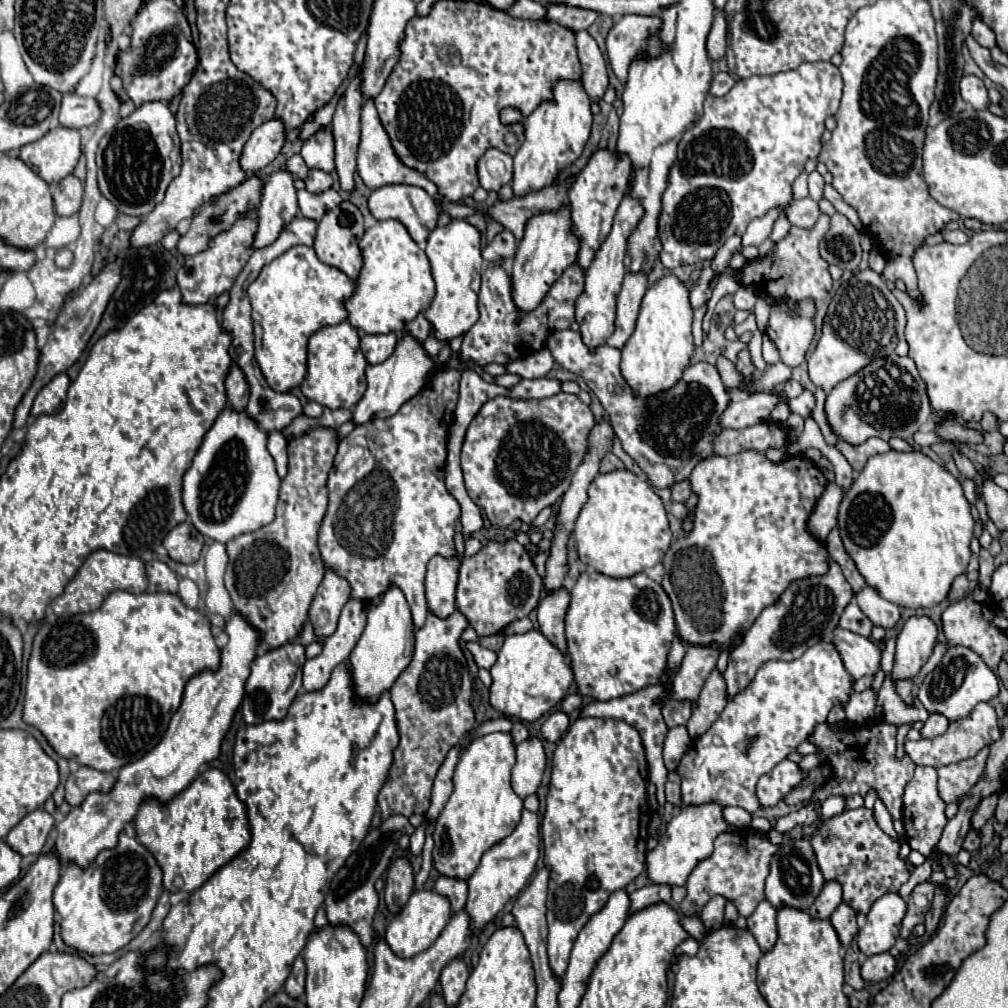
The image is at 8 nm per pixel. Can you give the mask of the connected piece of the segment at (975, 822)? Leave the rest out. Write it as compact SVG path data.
M990 795L990 797L980 799L980 803L976 805L976 809L974 809L972 817L970 817L970 827L974 831L980 831L986 825L986 821L994 817L996 803L998 803L998 795Z

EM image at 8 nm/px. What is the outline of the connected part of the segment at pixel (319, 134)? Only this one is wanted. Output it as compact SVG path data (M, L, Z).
M322 127L318 129L312 137L304 141L304 147L300 151L308 167L314 169L324 169L324 171L334 171L334 137L332 137L332 127Z

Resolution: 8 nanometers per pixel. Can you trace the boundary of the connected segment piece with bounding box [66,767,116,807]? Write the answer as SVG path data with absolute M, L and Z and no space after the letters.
M80 767L76 773L70 773L66 781L66 801L76 807L92 791L108 791L116 781L114 773L100 773L92 767Z

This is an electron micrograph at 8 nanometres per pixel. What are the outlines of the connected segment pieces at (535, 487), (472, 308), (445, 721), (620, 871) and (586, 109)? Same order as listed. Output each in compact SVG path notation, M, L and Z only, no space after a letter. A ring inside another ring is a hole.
M558 393L546 399L512 399L498 395L486 401L472 419L462 447L462 471L468 497L478 507L484 507L488 521L498 527L508 527L516 519L532 523L544 507L558 503L568 489L576 467L588 451L588 437L594 425L596 419L590 407L576 395L568 393Z
M452 219L448 225L438 227L430 233L426 255L432 265L432 275L436 281L436 295L426 309L426 317L432 323L432 335L442 341L450 341L464 335L480 317L478 313L478 291L482 275L482 255L480 255L480 231L464 219Z
M430 611L424 627L416 631L414 657L410 665L400 673L390 689L396 707L400 745L394 751L388 783L378 795L382 819L390 815L424 815L430 807L430 791L438 767L446 759L450 747L454 747L462 735L474 727L474 711L470 705L472 681L466 657L460 649L460 635L468 627L468 619L460 611L454 611L446 619Z
M578 717L566 735L558 741L542 823L544 863L550 867L548 961L556 977L564 975L572 945L586 921L606 905L610 893L626 887L644 869L648 825L652 819L652 811L646 799L646 785L648 765L640 733L636 733L636 729L630 725L624 725L624 721Z
M558 79L554 83L552 99L542 101L524 119L526 139L518 149L518 153L514 155L514 179L512 179L514 195L550 187L556 181L556 177L580 157L590 137L590 125L592 125L590 105L592 105L592 99L584 91L582 81Z

